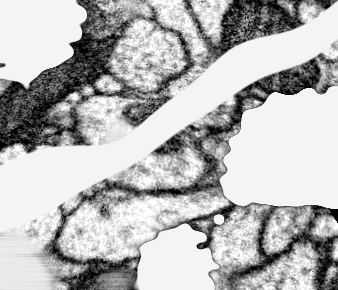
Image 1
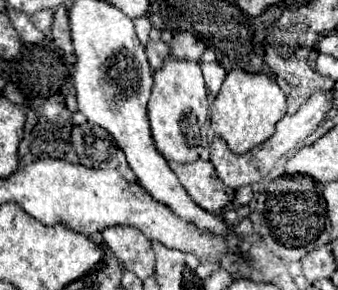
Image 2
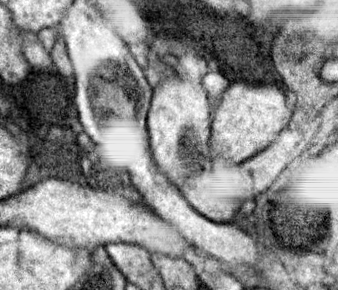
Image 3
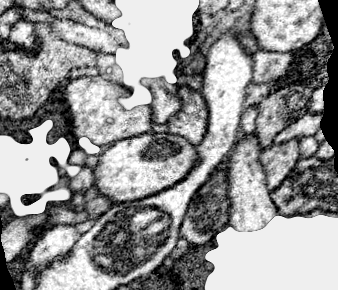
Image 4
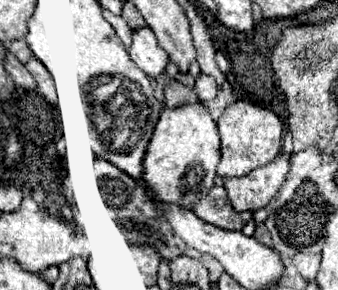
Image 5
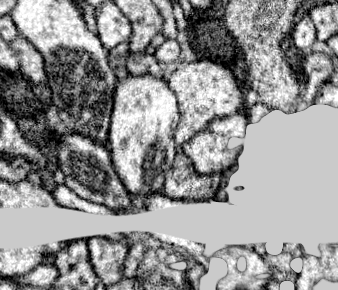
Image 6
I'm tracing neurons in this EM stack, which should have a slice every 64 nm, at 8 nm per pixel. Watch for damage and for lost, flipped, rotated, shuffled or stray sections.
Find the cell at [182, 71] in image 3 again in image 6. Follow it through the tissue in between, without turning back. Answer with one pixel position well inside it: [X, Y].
[169, 52]

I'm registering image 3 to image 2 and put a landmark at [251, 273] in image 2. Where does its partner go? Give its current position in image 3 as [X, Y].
[258, 284]

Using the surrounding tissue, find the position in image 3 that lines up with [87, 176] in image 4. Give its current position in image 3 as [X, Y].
[192, 79]

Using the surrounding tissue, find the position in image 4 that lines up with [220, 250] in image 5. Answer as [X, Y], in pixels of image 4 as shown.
[231, 100]

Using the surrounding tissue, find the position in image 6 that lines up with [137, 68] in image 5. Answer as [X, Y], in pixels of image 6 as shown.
[95, 35]

